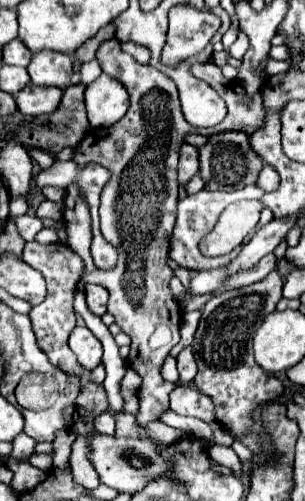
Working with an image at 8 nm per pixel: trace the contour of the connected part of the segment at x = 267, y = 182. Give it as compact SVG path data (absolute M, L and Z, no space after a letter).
M264 165L262 171L260 171L260 175L258 175L258 185L260 185L266 193L276 191L278 185L280 185L280 175L278 175L278 171L276 171L272 165Z

